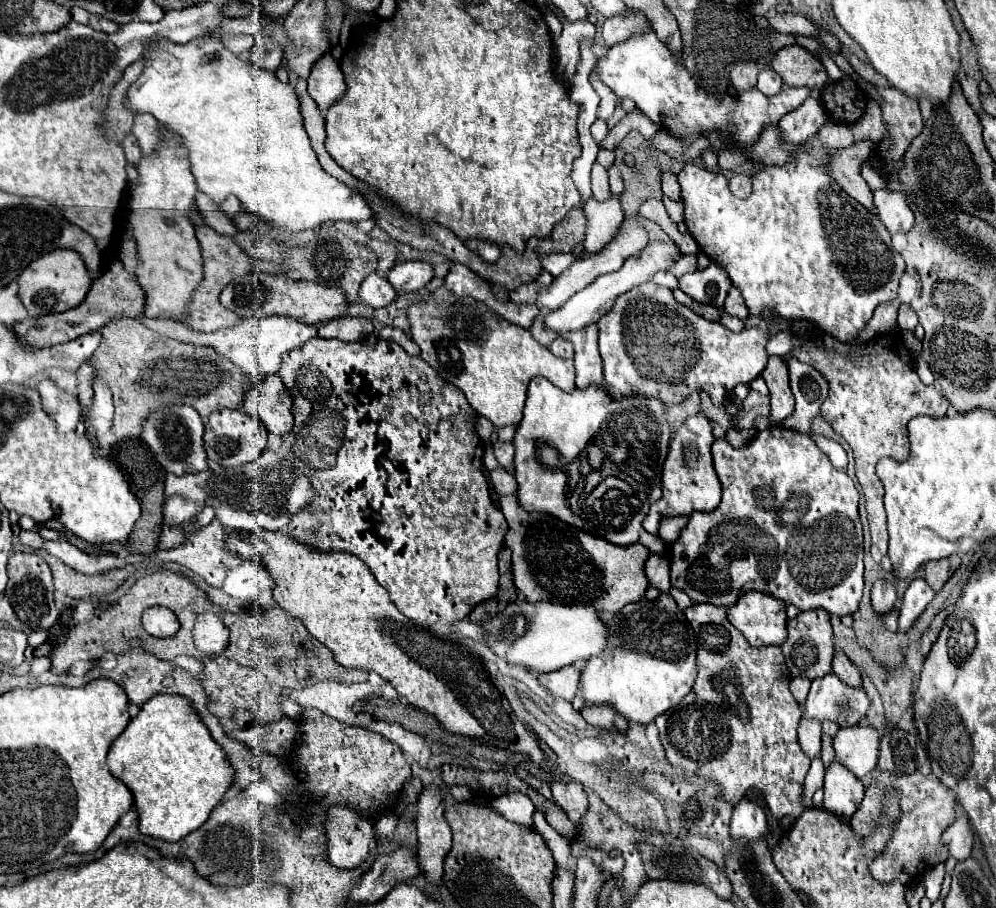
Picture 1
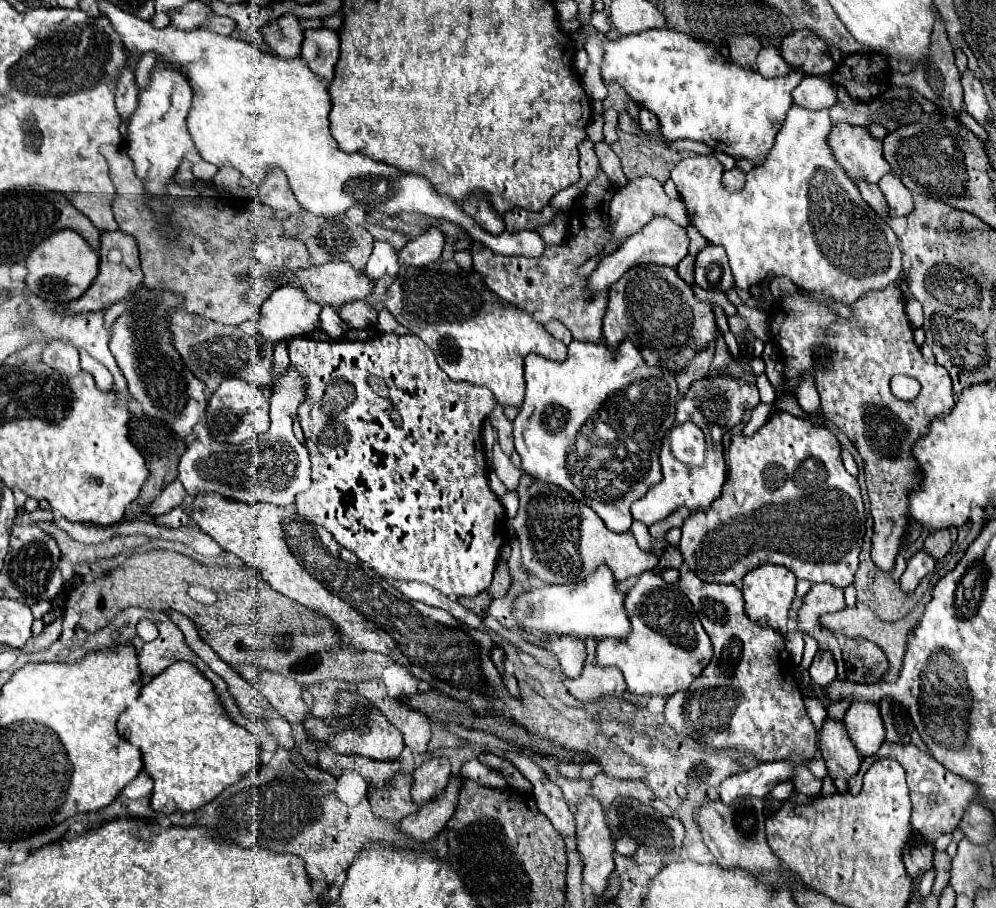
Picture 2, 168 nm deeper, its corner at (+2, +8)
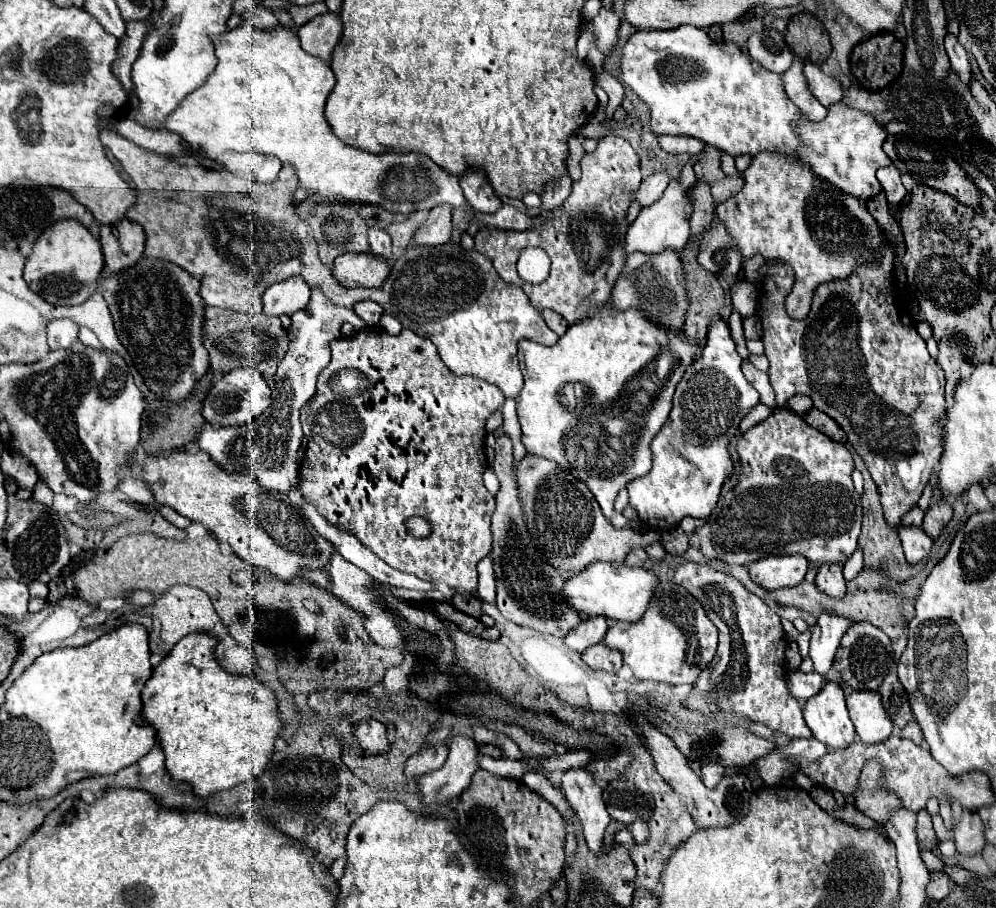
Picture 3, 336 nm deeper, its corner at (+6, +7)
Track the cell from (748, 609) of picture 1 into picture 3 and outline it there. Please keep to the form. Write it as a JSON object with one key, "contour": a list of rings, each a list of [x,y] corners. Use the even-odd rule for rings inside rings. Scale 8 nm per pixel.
{"contour":[[[765,556],[749,566],[751,578],[767,590],[795,586],[803,582],[807,570],[805,556]]]}

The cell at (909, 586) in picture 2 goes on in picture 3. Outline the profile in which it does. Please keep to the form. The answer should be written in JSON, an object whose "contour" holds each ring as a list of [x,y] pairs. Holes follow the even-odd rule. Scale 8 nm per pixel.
{"contour":[[[901,524],[899,526],[899,536],[901,536],[905,558],[907,558],[909,564],[915,564],[929,554],[933,540],[931,540],[931,536],[927,536],[927,532],[923,528]]]}

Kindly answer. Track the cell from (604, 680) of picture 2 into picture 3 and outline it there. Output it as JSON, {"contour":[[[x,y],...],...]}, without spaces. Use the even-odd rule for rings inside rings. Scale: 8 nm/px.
{"contour":[[[593,644],[583,654],[583,660],[591,668],[603,668],[607,672],[619,672],[621,668],[621,652],[613,652],[613,648],[605,648],[605,644]]]}

